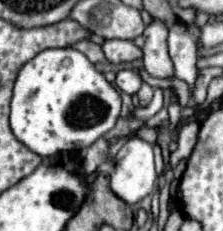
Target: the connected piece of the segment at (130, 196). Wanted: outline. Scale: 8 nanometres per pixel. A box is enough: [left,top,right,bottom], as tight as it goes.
[110,136,156,206]

